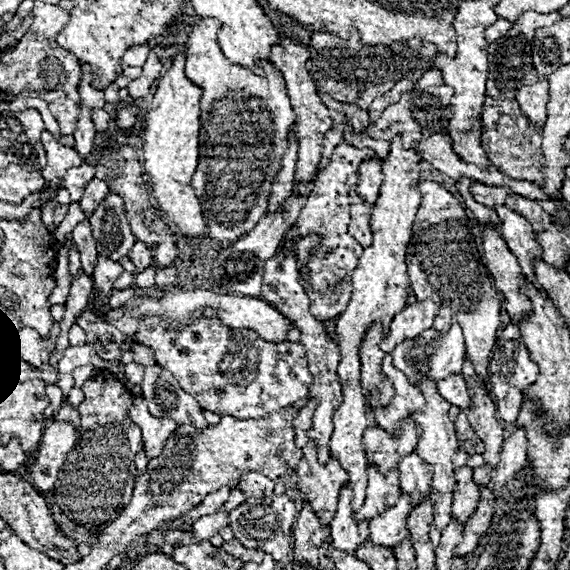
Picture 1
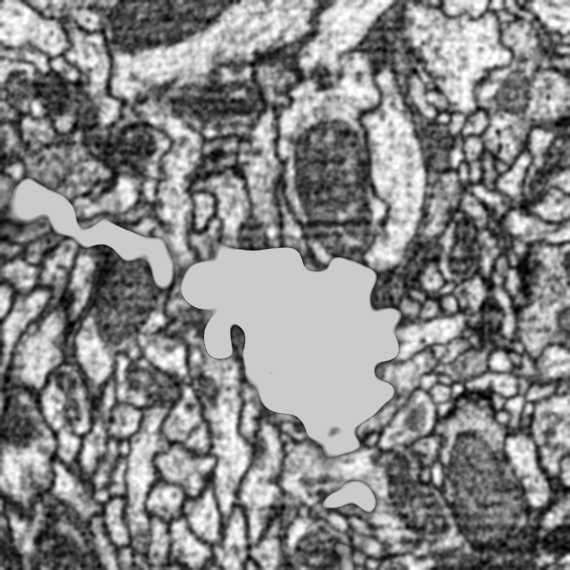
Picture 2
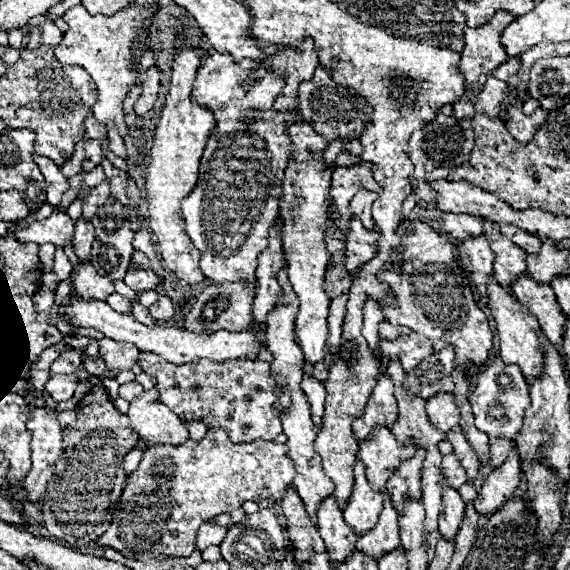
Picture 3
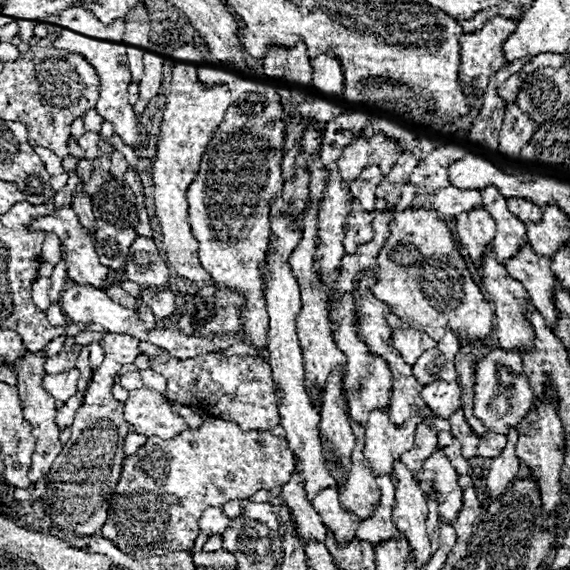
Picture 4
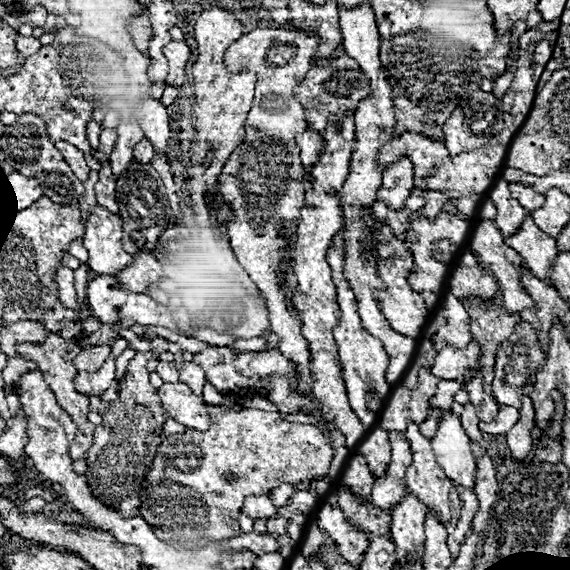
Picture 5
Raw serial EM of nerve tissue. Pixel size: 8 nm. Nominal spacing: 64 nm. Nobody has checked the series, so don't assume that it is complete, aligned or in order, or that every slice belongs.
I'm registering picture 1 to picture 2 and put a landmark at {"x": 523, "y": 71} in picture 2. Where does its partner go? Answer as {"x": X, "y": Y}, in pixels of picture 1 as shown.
{"x": 42, "y": 49}

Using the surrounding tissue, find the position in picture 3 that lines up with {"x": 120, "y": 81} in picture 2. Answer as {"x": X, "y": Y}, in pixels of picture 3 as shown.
{"x": 449, "y": 81}

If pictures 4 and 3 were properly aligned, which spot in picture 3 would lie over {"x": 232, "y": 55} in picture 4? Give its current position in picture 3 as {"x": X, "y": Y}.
{"x": 235, "y": 41}

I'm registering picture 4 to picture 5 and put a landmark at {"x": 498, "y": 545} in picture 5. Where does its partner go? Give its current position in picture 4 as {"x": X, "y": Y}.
{"x": 475, "y": 569}

